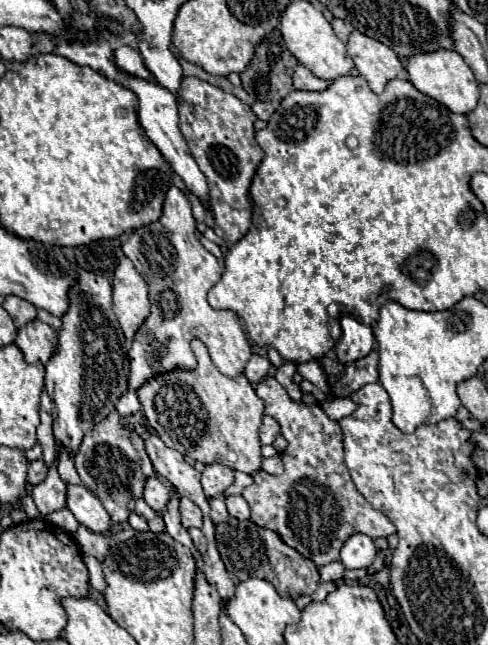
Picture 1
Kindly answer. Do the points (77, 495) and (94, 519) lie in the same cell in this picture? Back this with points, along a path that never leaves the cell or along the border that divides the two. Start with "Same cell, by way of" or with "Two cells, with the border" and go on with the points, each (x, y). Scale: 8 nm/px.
Same cell, by way of (78, 509)

